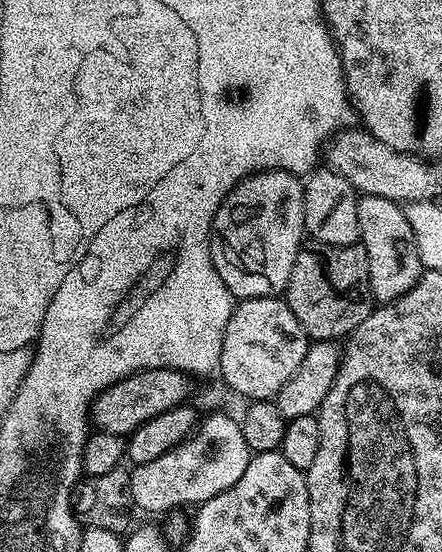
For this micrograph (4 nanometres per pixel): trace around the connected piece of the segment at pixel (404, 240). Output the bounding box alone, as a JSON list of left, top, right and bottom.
[356,194,424,303]

